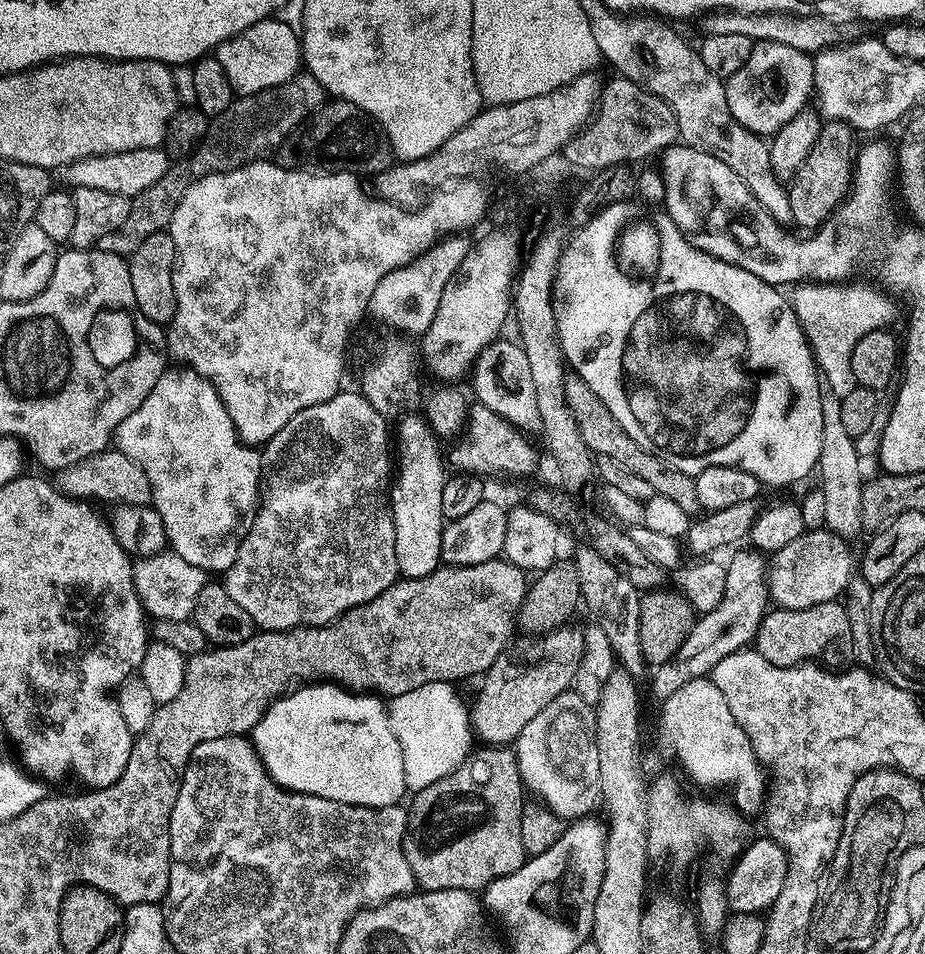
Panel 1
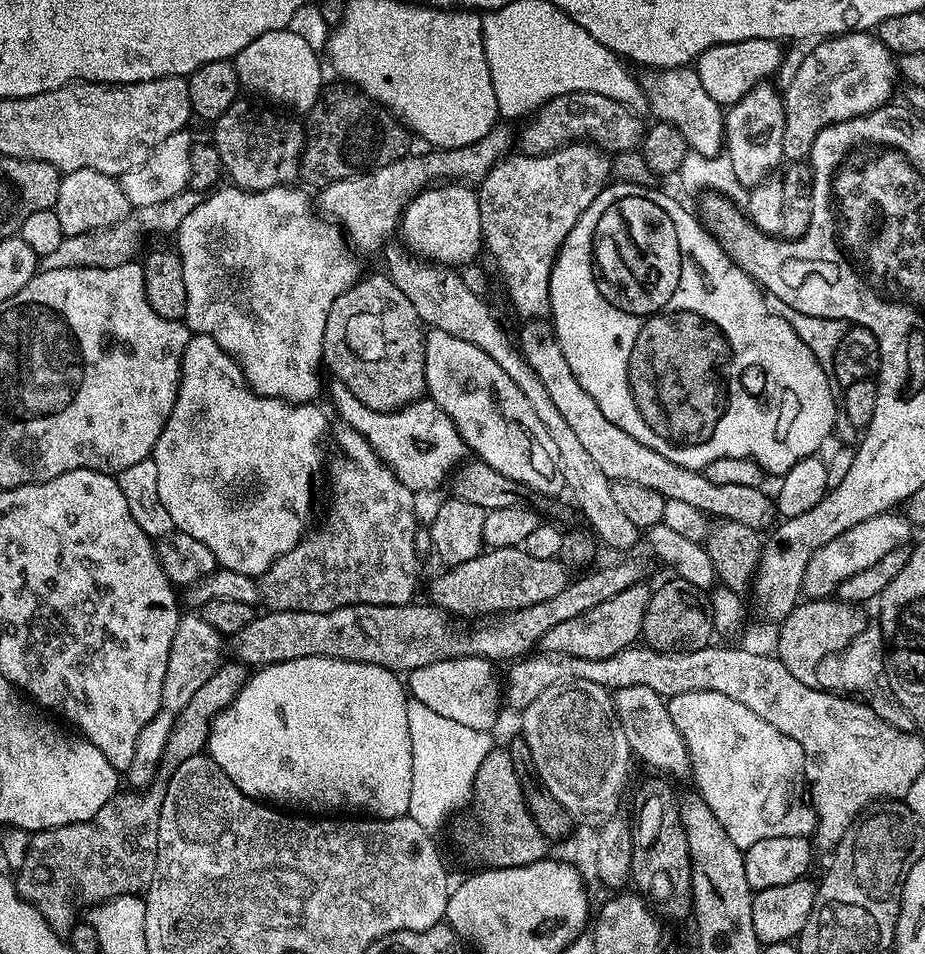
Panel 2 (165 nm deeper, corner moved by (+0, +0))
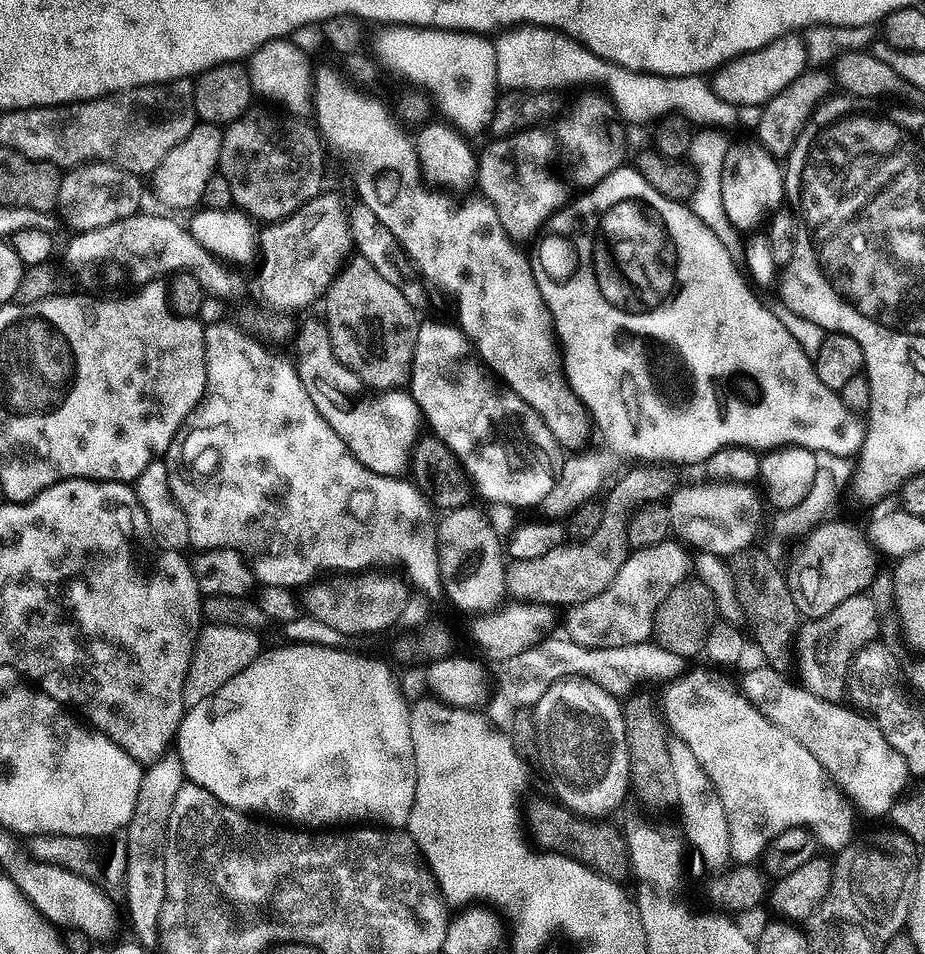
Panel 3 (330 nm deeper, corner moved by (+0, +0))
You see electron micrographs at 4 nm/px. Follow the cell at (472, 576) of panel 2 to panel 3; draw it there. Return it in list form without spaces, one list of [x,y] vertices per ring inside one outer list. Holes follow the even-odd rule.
[[[644,462],[629,468],[632,469],[616,485],[613,483],[607,489],[608,500],[603,501],[602,526],[598,526],[598,530],[594,530],[590,538],[565,542],[554,546],[554,550],[541,554],[539,558],[512,560],[507,565],[509,597],[520,602],[537,602],[547,606],[571,606],[594,598],[594,594],[602,594],[602,590],[606,590],[614,582],[618,570],[622,570],[628,560],[628,524],[633,516],[645,505],[655,505],[671,497],[678,487],[675,467],[665,466],[660,462]]]

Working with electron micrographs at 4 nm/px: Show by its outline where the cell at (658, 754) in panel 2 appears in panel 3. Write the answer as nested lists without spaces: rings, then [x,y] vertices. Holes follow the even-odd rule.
[[[676,742],[672,744],[671,754],[674,769],[674,786],[678,786],[675,803],[680,806],[680,814],[684,818],[683,835],[694,851],[700,855],[704,868],[711,874],[724,874],[733,863],[730,850],[730,822],[726,822],[726,810],[722,806],[722,798],[718,798],[718,790],[714,790],[714,782],[698,766],[698,758],[690,754],[690,748]]]

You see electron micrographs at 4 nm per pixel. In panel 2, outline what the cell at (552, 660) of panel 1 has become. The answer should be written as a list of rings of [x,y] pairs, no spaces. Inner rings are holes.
[[[644,582],[635,584],[632,588],[622,590],[622,594],[614,594],[614,598],[606,602],[598,602],[594,610],[586,610],[586,614],[578,614],[578,618],[569,618],[554,626],[554,630],[544,636],[543,651],[565,652],[567,656],[605,660],[618,654],[623,648],[633,647],[644,631],[646,606],[653,593],[653,589],[646,585]]]

